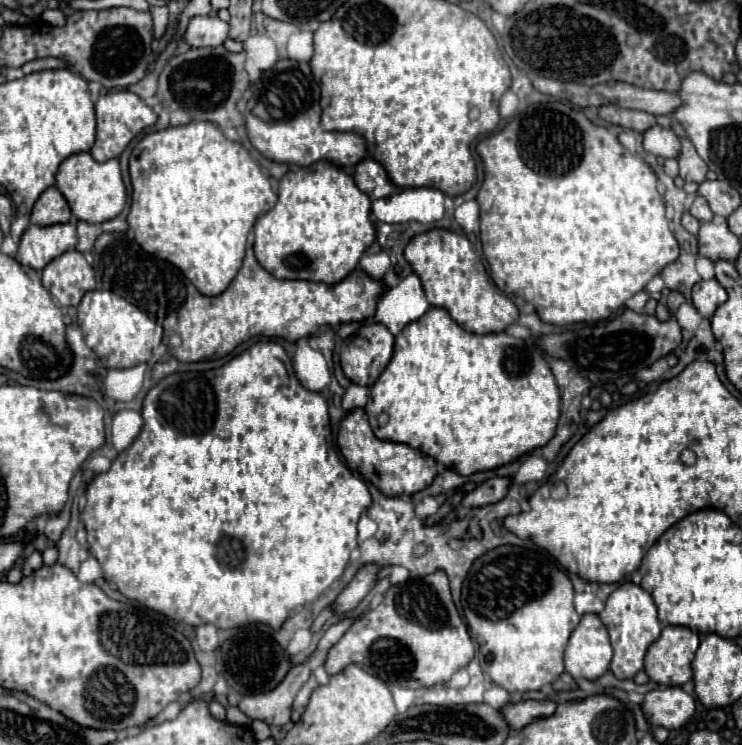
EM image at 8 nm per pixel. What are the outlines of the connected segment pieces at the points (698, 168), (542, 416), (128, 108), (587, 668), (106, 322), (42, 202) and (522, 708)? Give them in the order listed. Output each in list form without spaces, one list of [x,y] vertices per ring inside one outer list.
[[[682,139],[682,153],[678,157],[678,165],[680,165],[680,177],[684,181],[694,181],[694,183],[702,183],[706,181],[706,173],[708,167],[706,163],[698,157],[694,145],[688,139]]]
[[[432,307],[428,313],[424,313],[418,321],[406,325],[402,329],[402,333],[396,335],[396,343],[394,343],[394,355],[388,363],[388,367],[384,369],[384,375],[378,377],[378,381],[372,385],[372,395],[366,404],[366,415],[370,419],[370,427],[374,431],[374,435],[378,439],[384,441],[394,441],[394,443],[406,443],[414,449],[420,449],[422,453],[434,457],[438,463],[442,463],[444,467],[456,471],[458,475],[472,475],[478,471],[488,471],[488,469],[496,469],[502,465],[508,465],[512,461],[516,461],[518,457],[534,451],[536,447],[544,447],[556,433],[556,423],[560,417],[560,391],[558,385],[554,381],[554,375],[544,359],[544,355],[540,353],[538,347],[534,347],[532,343],[526,343],[522,339],[510,337],[506,333],[488,333],[488,335],[474,335],[474,333],[466,333],[452,317],[446,309],[440,307]]]
[[[112,91],[102,95],[96,101],[96,141],[90,149],[90,155],[96,161],[108,161],[110,157],[120,157],[124,147],[146,127],[156,123],[156,113],[132,91]]]
[[[582,615],[582,621],[572,631],[564,653],[566,673],[574,679],[594,681],[608,671],[610,661],[612,647],[606,627],[598,615]]]
[[[88,291],[78,305],[78,325],[84,333],[86,345],[100,357],[106,369],[130,369],[148,363],[152,350],[162,342],[163,328],[148,319],[136,305],[112,291]]]
[[[56,187],[46,189],[32,209],[32,223],[42,225],[42,227],[68,223],[70,217],[72,217],[70,207]]]
[[[520,701],[514,705],[512,703],[504,705],[500,711],[506,717],[510,729],[524,729],[526,725],[534,723],[536,719],[554,715],[556,703],[554,701]]]

